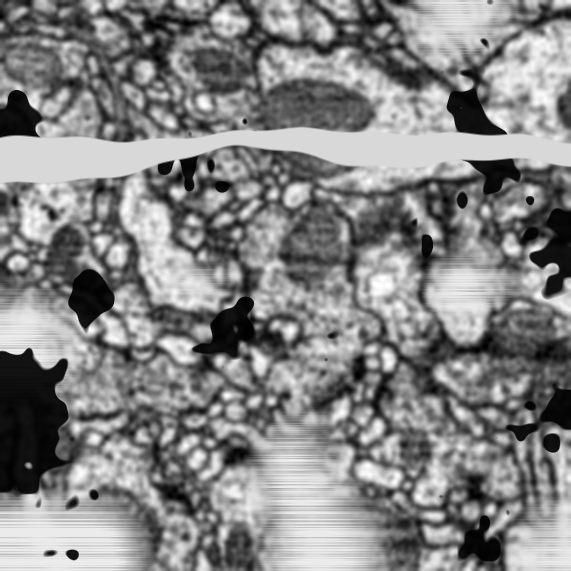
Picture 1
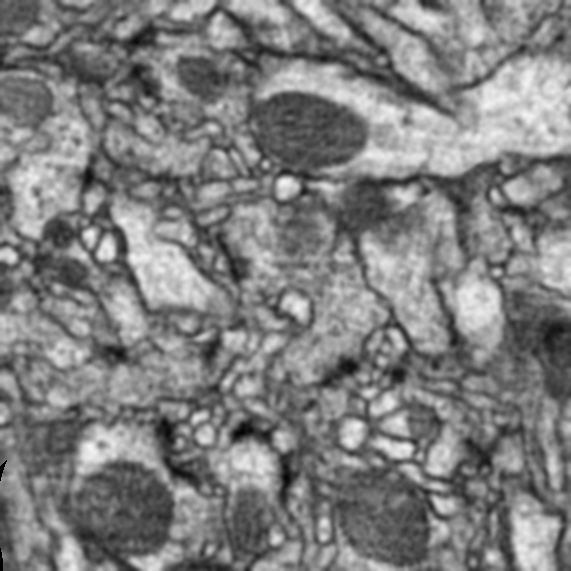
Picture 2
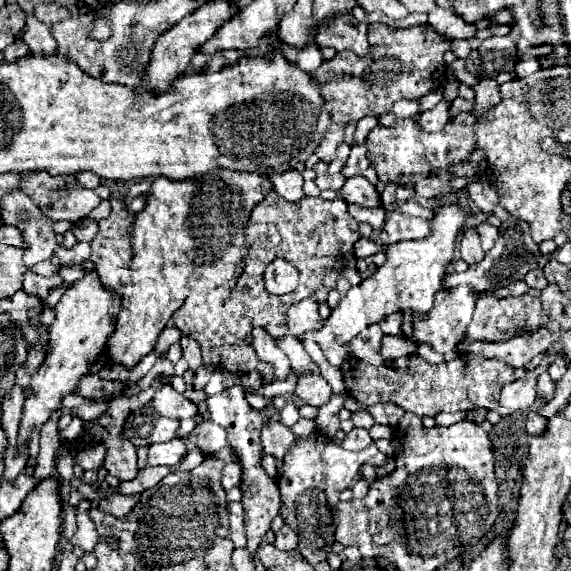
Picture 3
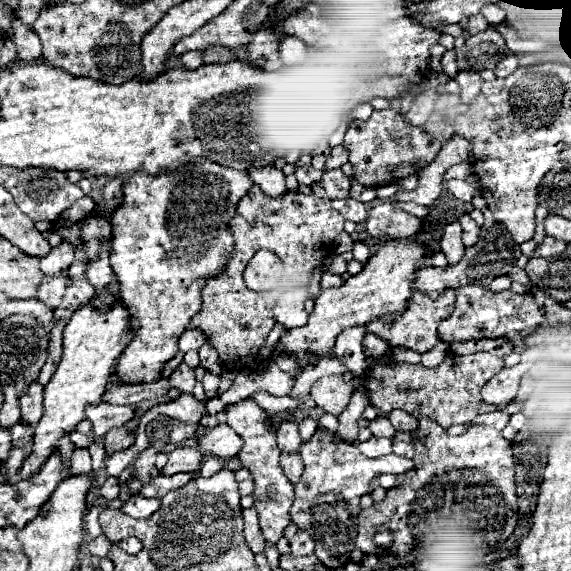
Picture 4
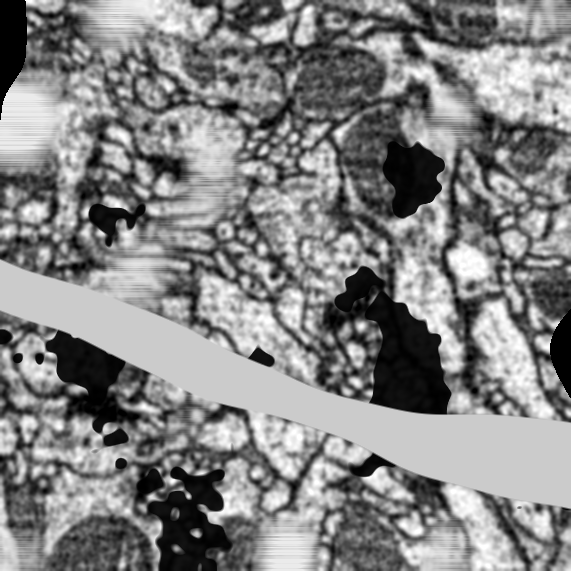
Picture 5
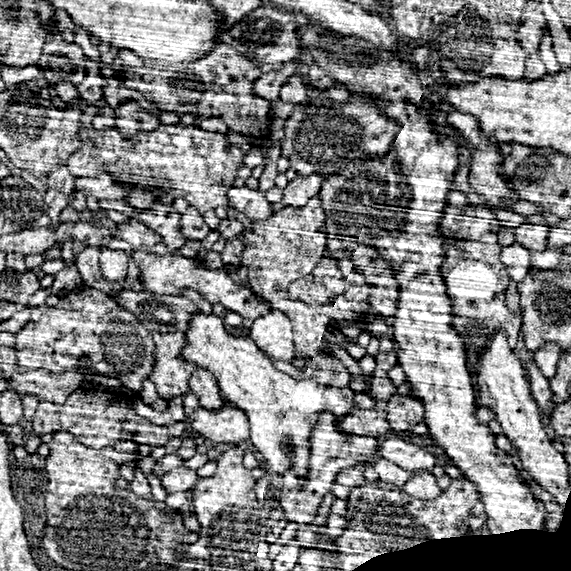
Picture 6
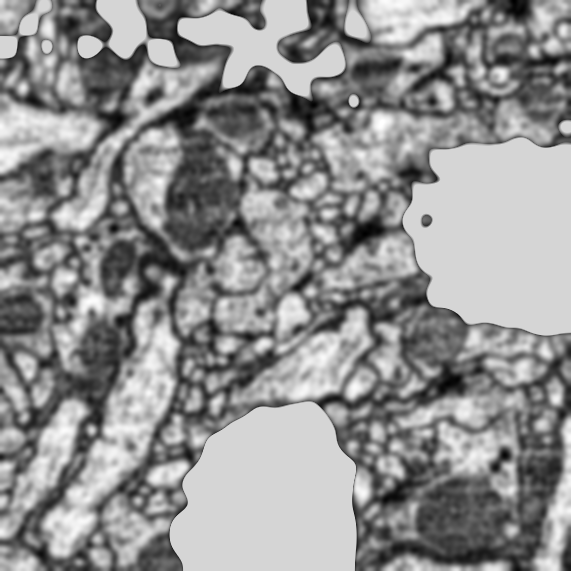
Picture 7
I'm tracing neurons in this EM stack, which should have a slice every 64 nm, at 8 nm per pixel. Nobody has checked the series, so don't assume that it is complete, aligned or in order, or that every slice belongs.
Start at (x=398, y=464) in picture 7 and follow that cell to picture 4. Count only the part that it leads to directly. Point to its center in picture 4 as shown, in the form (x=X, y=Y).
(x=375, y=448)

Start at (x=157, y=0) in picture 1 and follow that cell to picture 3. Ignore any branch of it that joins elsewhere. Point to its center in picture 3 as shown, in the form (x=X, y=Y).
(x=417, y=2)

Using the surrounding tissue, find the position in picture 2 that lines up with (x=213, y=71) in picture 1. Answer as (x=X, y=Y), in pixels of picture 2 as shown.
(x=203, y=81)

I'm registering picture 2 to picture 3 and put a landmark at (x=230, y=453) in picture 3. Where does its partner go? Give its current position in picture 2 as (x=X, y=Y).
(x=332, y=451)

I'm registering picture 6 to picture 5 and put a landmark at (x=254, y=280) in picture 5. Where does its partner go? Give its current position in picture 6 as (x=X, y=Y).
(x=239, y=313)

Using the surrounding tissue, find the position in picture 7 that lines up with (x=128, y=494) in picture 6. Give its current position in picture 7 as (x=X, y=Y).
(x=437, y=477)

